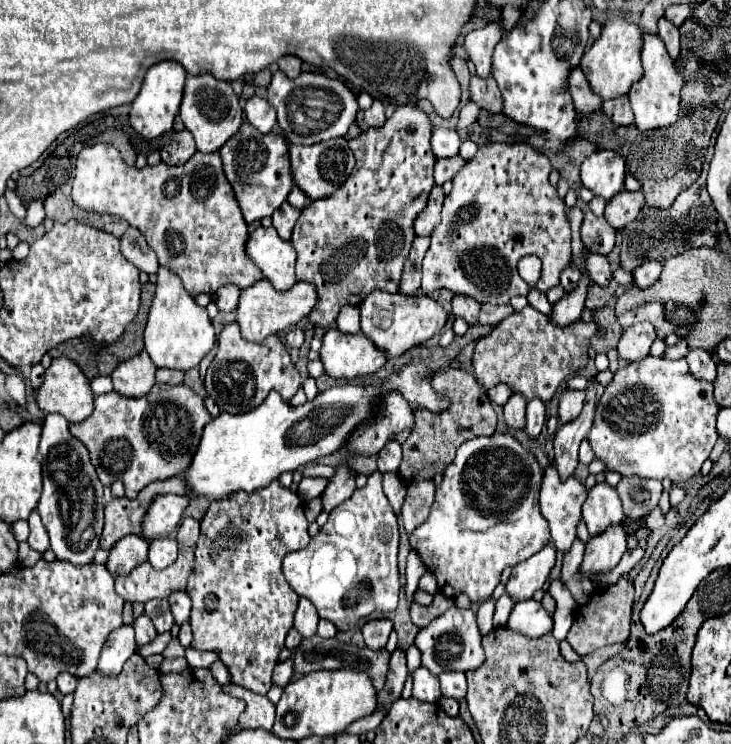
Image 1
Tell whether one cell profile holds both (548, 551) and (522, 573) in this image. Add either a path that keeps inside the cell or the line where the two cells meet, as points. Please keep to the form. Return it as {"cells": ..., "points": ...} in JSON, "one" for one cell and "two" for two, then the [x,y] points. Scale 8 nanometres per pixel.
{"cells":"one","points":[[534,563]]}

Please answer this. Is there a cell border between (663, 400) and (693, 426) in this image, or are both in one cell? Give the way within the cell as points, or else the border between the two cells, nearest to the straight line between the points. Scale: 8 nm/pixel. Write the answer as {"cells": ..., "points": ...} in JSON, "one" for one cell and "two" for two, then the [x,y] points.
{"cells":"one","points":[[676,411]]}

